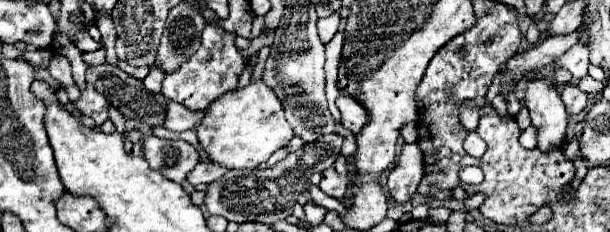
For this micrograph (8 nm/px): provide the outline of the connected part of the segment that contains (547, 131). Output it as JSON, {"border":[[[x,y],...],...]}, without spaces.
{"border":[[[548,79],[528,81],[524,103],[530,111],[532,125],[538,129],[538,149],[550,151],[560,147],[566,133],[566,111],[558,85]]]}

